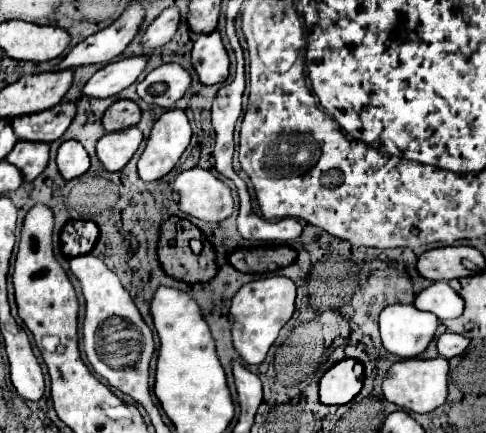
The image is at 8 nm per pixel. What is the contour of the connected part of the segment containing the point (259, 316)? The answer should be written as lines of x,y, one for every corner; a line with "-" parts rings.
268,276
244,284
232,298
229,319
232,322
231,334
234,348
248,364
262,364
270,346
278,338
280,328
294,314
296,284
284,276

